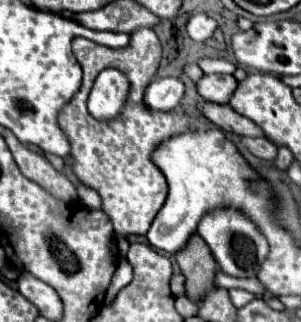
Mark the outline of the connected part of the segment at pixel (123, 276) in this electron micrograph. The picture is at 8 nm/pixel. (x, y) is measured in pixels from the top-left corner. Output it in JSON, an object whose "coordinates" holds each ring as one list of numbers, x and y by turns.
{"coordinates":[[122,259,122,261,120,261,120,265,118,265,118,269,116,269,116,273,114,273,114,279,112,279,110,287,108,287,106,305,112,305,112,301,114,301,116,293,118,293,120,289,124,289,130,281,132,281,132,265,130,265,126,259]]}

